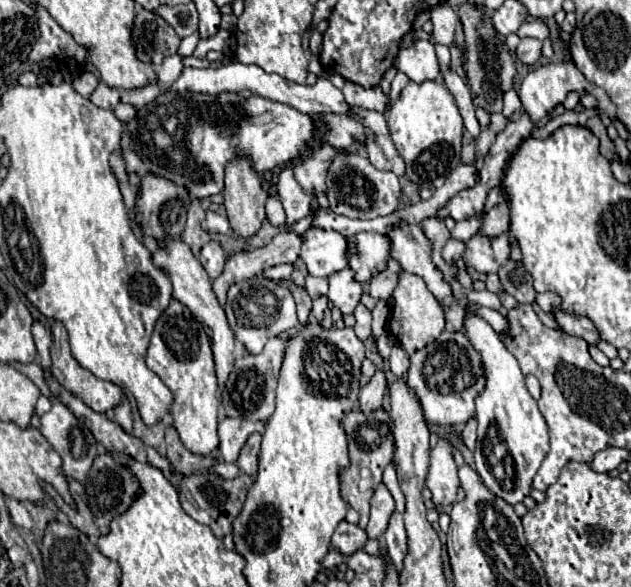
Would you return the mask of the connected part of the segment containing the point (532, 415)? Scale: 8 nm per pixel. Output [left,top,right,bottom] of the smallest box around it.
[465,313,549,505]

